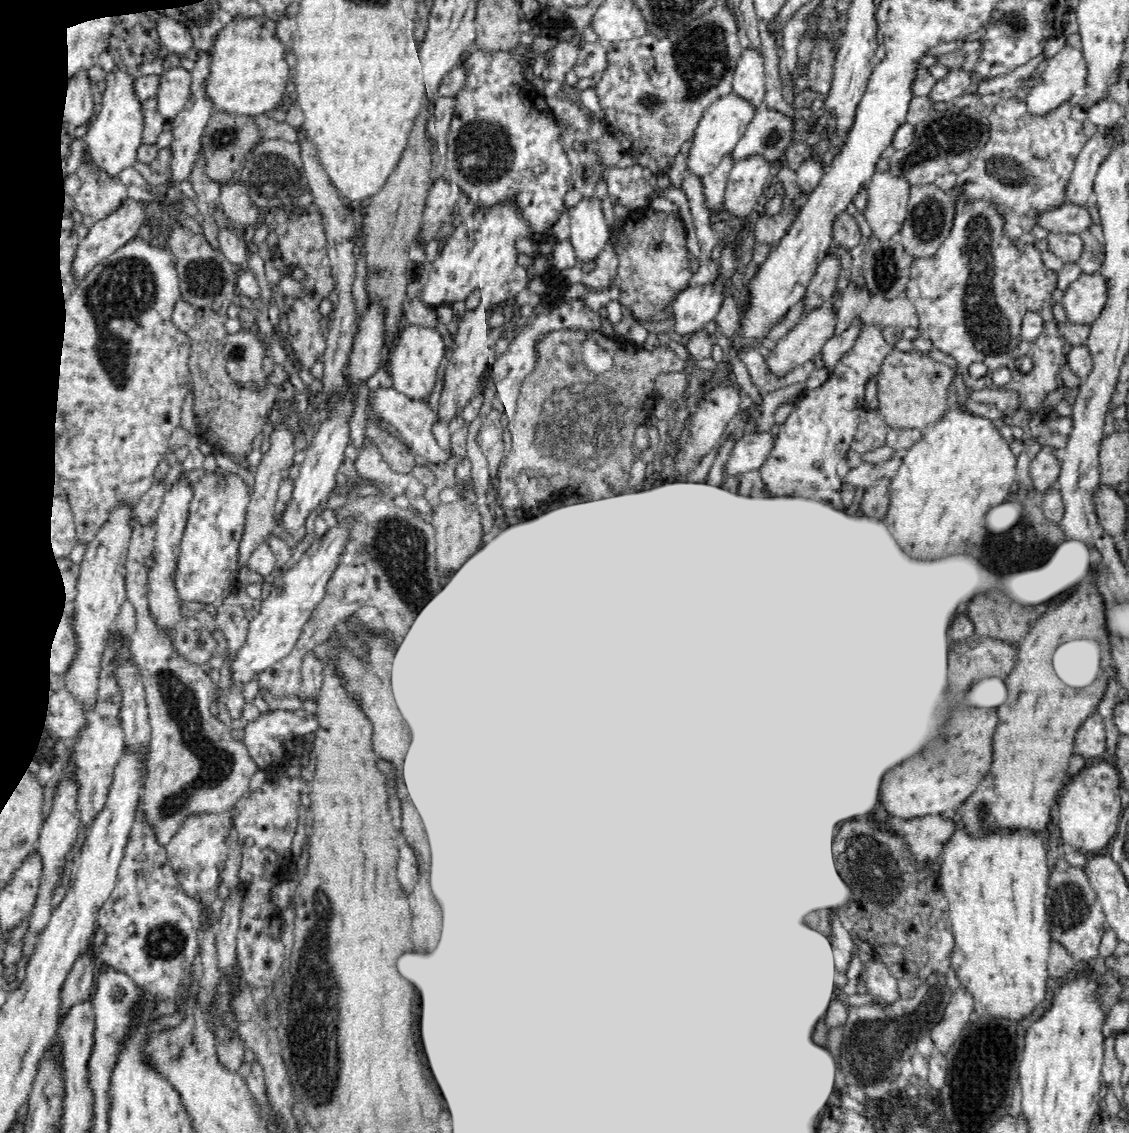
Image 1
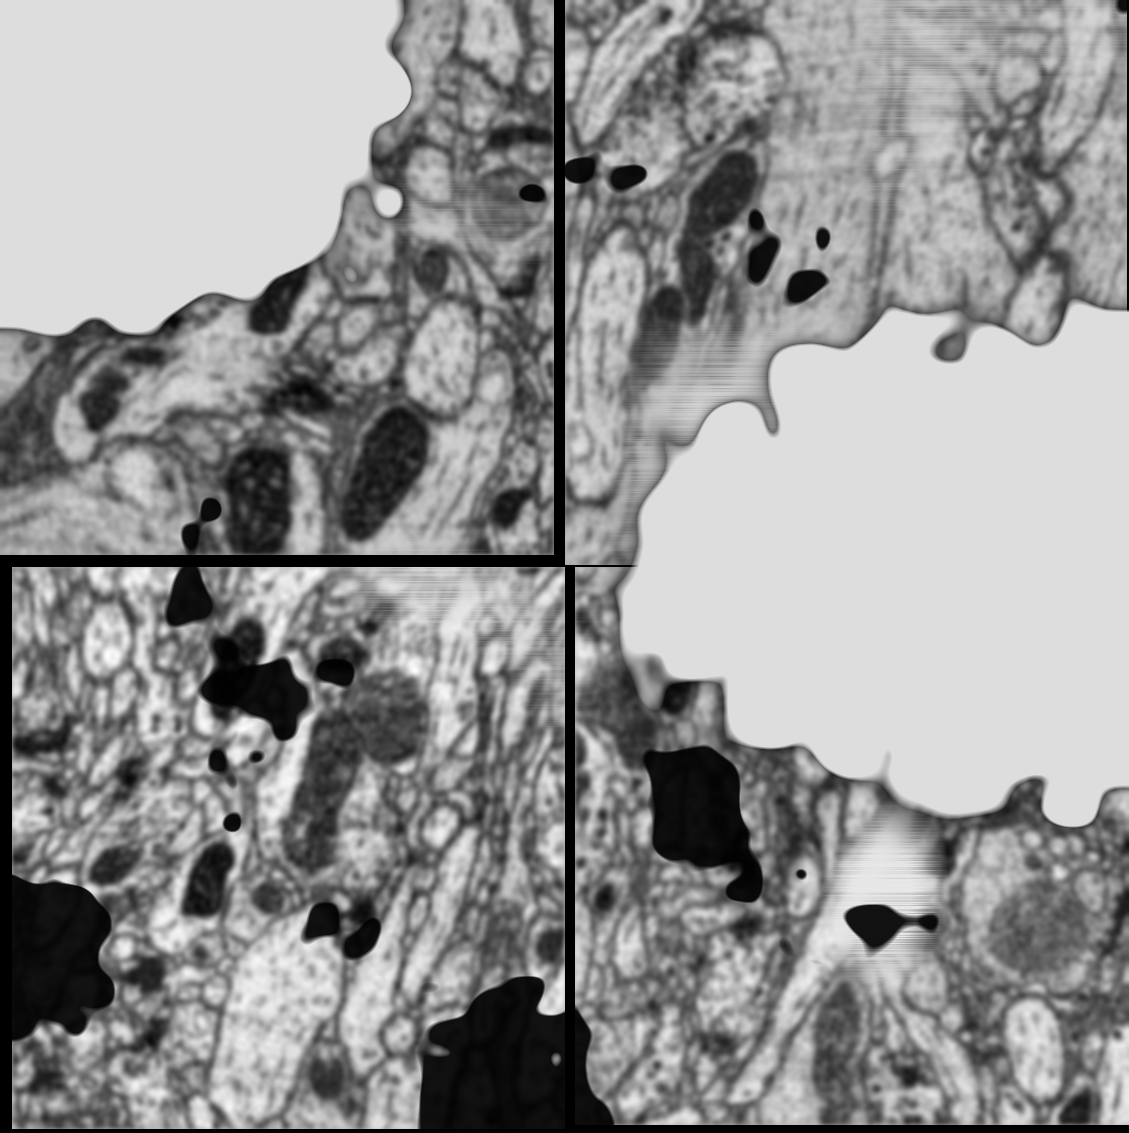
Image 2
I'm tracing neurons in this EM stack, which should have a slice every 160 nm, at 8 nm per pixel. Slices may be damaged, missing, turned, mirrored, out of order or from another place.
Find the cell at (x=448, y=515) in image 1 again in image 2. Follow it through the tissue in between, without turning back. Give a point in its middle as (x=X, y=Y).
(x=928, y=989)

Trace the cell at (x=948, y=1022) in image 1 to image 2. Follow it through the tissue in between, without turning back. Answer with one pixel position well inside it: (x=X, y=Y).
(x=361, y=316)

